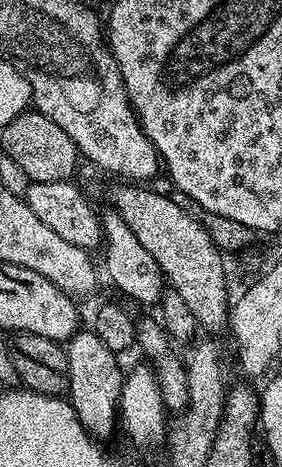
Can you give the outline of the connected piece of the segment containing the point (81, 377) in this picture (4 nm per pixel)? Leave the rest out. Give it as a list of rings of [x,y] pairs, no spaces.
[[[80,328],[65,343],[69,364],[69,388],[66,397],[75,410],[77,420],[91,433],[92,438],[104,440],[114,432],[120,421],[119,397],[123,395],[125,370],[119,367],[120,355],[114,354],[95,334],[94,329]]]

